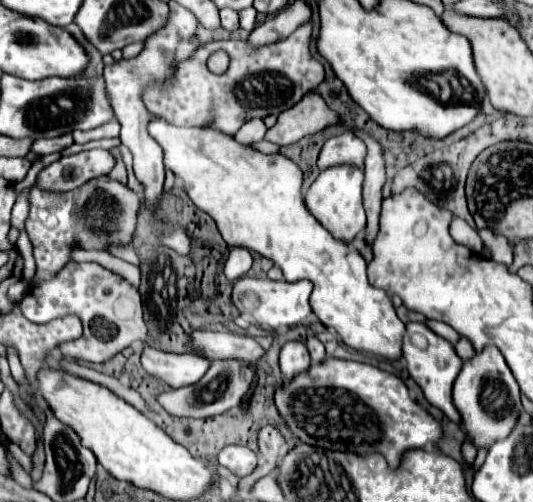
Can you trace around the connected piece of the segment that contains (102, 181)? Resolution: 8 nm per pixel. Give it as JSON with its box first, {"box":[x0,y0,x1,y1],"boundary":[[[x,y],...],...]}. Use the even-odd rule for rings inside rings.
{"box":[25,175,141,287],"boundary":[[[107,175],[91,179],[69,193],[47,193],[33,187],[25,231],[33,245],[37,273],[29,285],[35,287],[41,281],[53,279],[71,261],[69,249],[107,251],[109,247],[131,247],[139,207],[141,195]]]}

